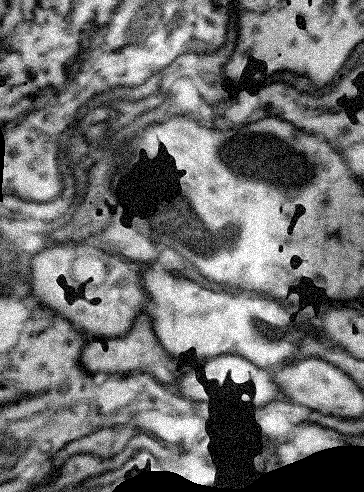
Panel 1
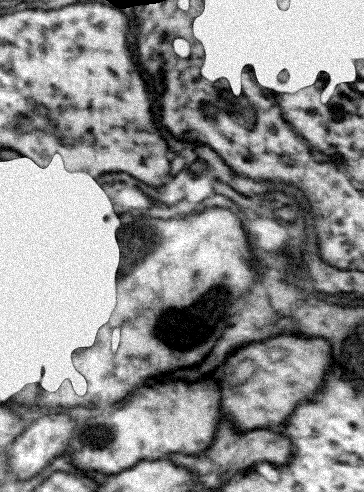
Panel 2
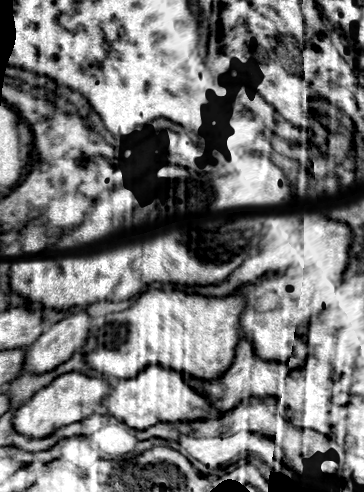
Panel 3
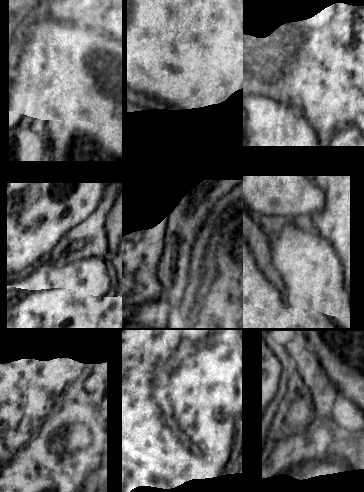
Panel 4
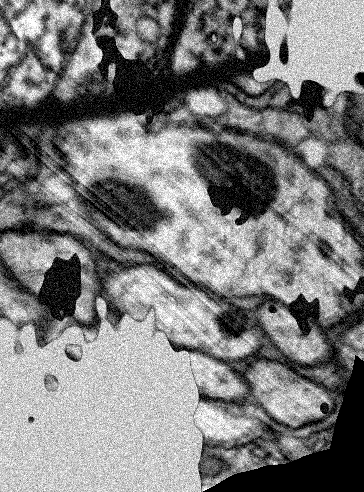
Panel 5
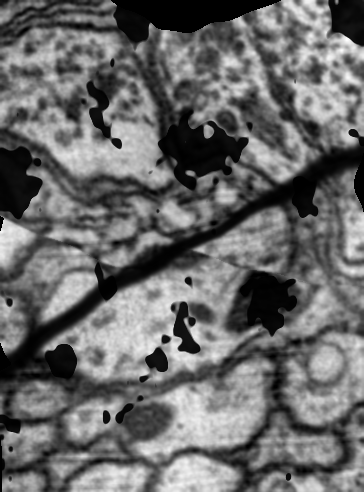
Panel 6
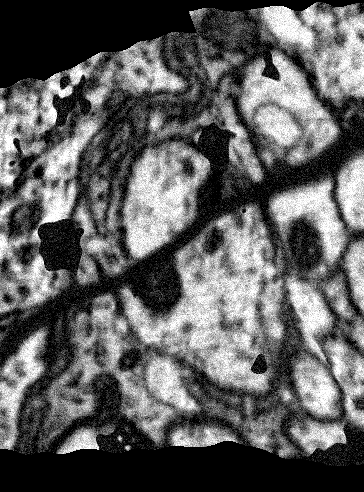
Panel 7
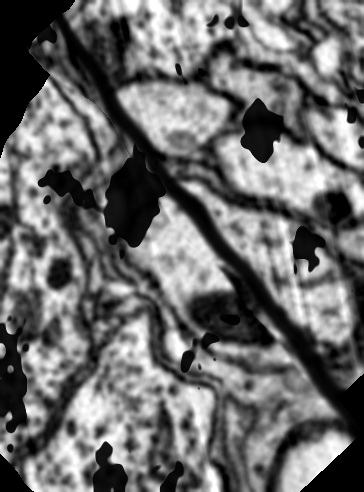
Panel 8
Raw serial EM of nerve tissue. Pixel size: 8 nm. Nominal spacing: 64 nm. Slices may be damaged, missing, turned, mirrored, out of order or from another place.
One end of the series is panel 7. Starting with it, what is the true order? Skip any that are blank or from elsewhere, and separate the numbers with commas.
7, 6, 1, 3, 2, 8, 5, 4

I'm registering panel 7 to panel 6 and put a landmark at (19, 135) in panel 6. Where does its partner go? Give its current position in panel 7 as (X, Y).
(25, 411)

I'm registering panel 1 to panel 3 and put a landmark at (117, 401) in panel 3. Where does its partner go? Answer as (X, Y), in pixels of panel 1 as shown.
(274, 390)

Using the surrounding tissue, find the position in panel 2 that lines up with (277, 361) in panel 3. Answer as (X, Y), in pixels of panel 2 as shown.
(267, 427)

